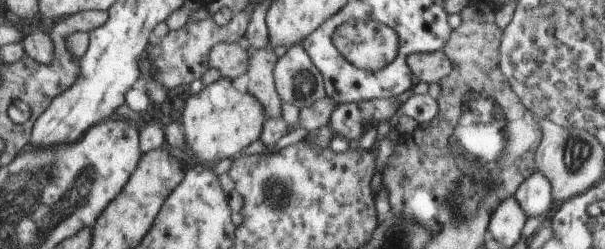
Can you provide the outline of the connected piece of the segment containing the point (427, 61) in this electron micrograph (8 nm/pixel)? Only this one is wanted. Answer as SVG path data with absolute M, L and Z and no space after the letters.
M443 49L434 53L412 53L408 57L408 64L416 78L426 84L439 83L454 68L454 64Z

